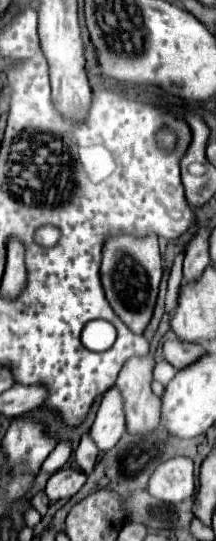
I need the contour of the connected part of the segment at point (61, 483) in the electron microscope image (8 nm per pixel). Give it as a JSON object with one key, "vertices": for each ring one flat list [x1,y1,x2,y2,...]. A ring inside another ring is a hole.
{"vertices":[[57,470,55,474,51,474,51,478,47,480,45,486,45,494,49,496,49,500,69,500,71,496,75,496,79,492,79,488,85,484,87,476,83,476,83,472,77,470]]}

